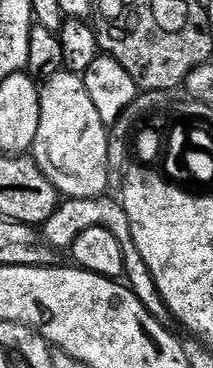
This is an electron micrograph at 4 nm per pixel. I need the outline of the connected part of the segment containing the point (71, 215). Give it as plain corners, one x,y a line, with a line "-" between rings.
111,197
93,198
91,200
68,198
39,227
39,237
50,250
52,250
51,248
68,250
74,239
91,226
103,226
103,228
111,230
114,237
116,237
116,241
121,244
121,251
124,253
124,276
126,278
130,277
128,280
133,292
140,297
146,296
145,293
152,294
154,292
153,279
147,273
146,264
143,263
142,256
139,255
138,248
133,243
127,213
123,211
118,200
114,198
111,200

